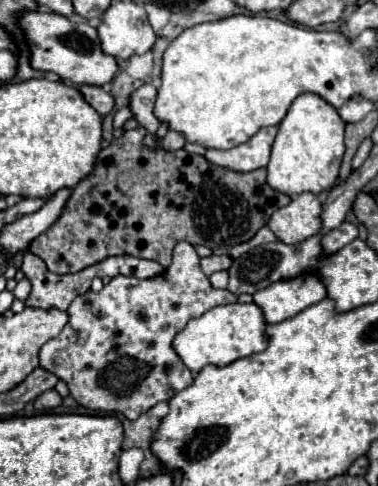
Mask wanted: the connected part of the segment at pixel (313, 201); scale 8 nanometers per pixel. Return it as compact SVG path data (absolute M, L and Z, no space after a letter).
M303 192L271 214L267 226L285 244L301 244L321 228L321 198Z

